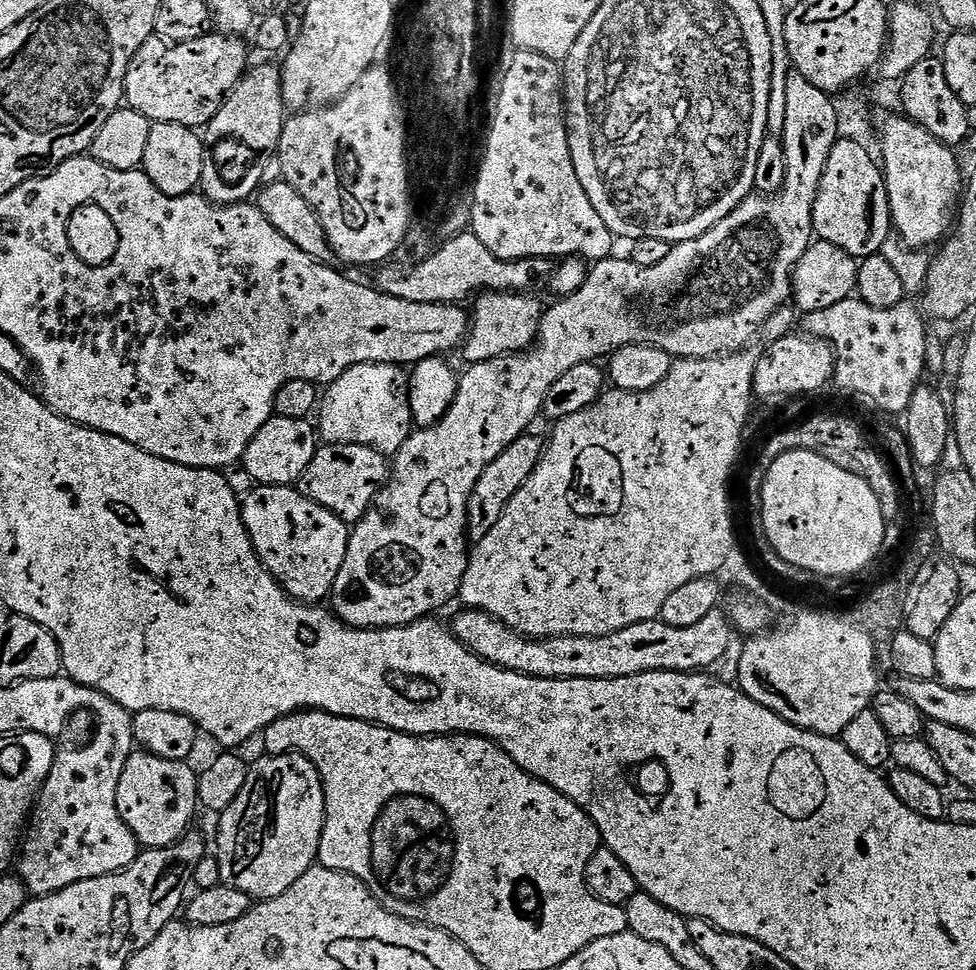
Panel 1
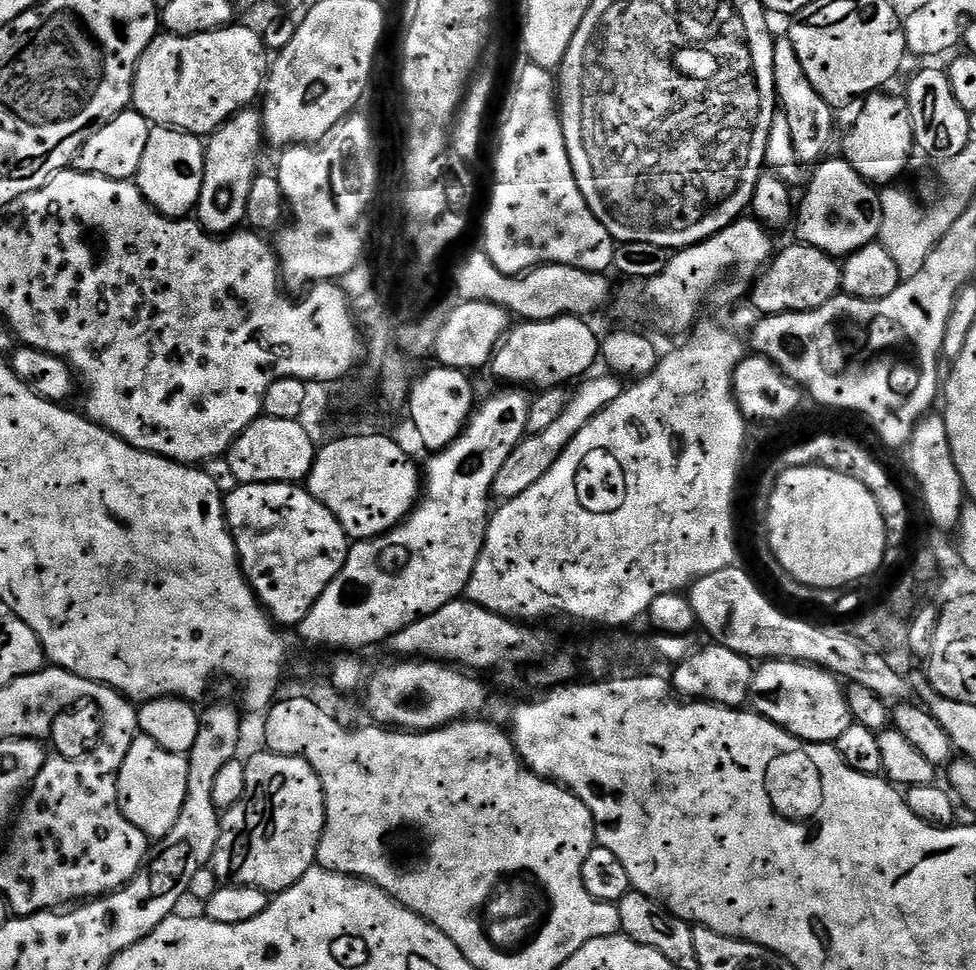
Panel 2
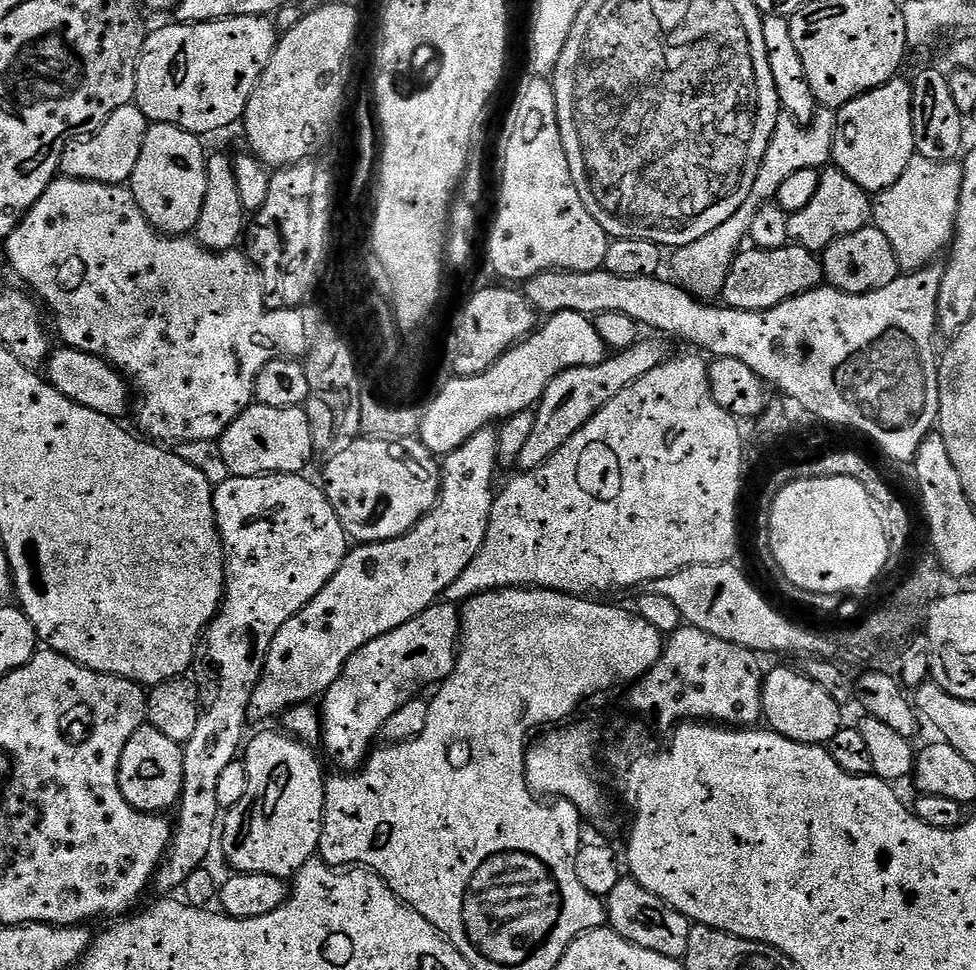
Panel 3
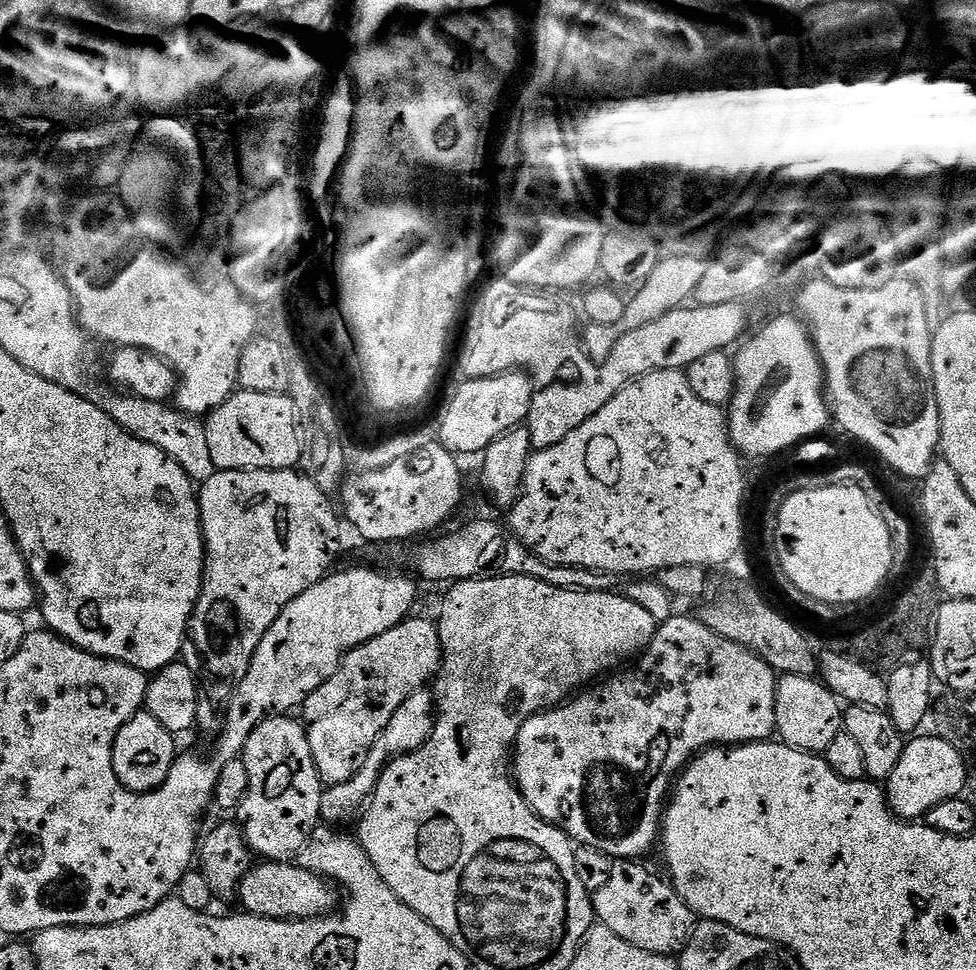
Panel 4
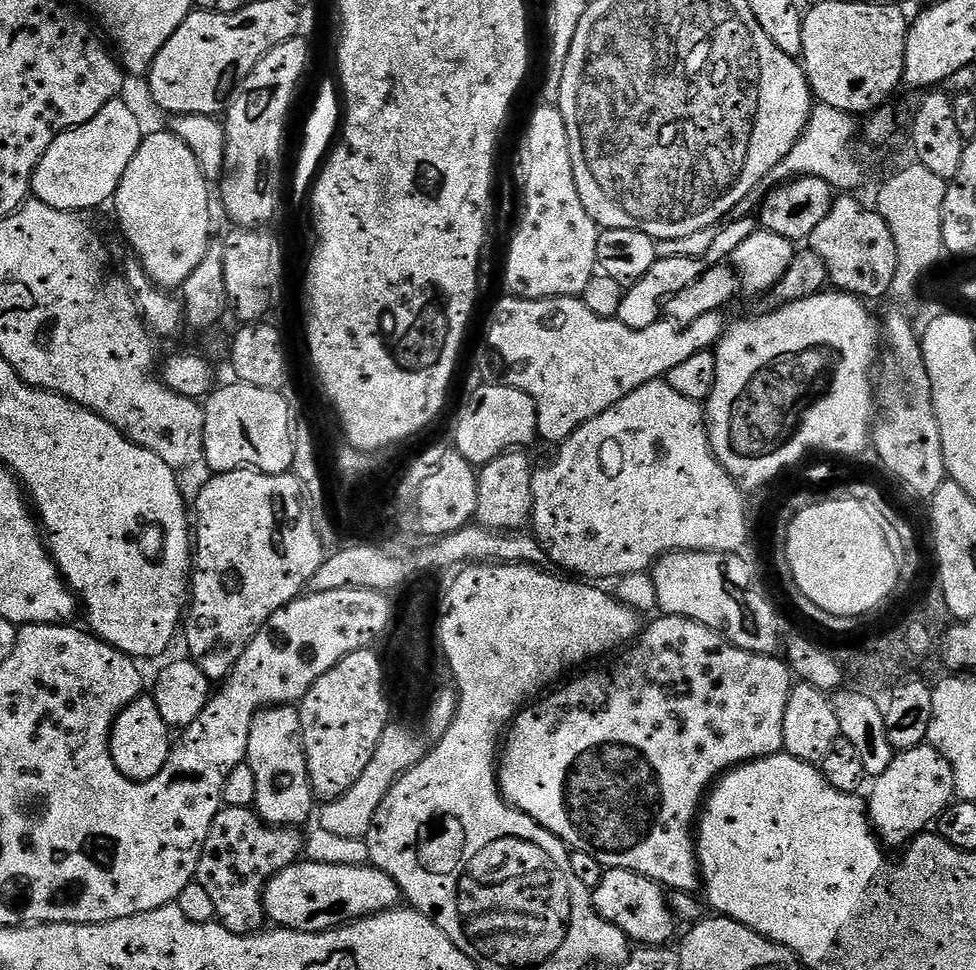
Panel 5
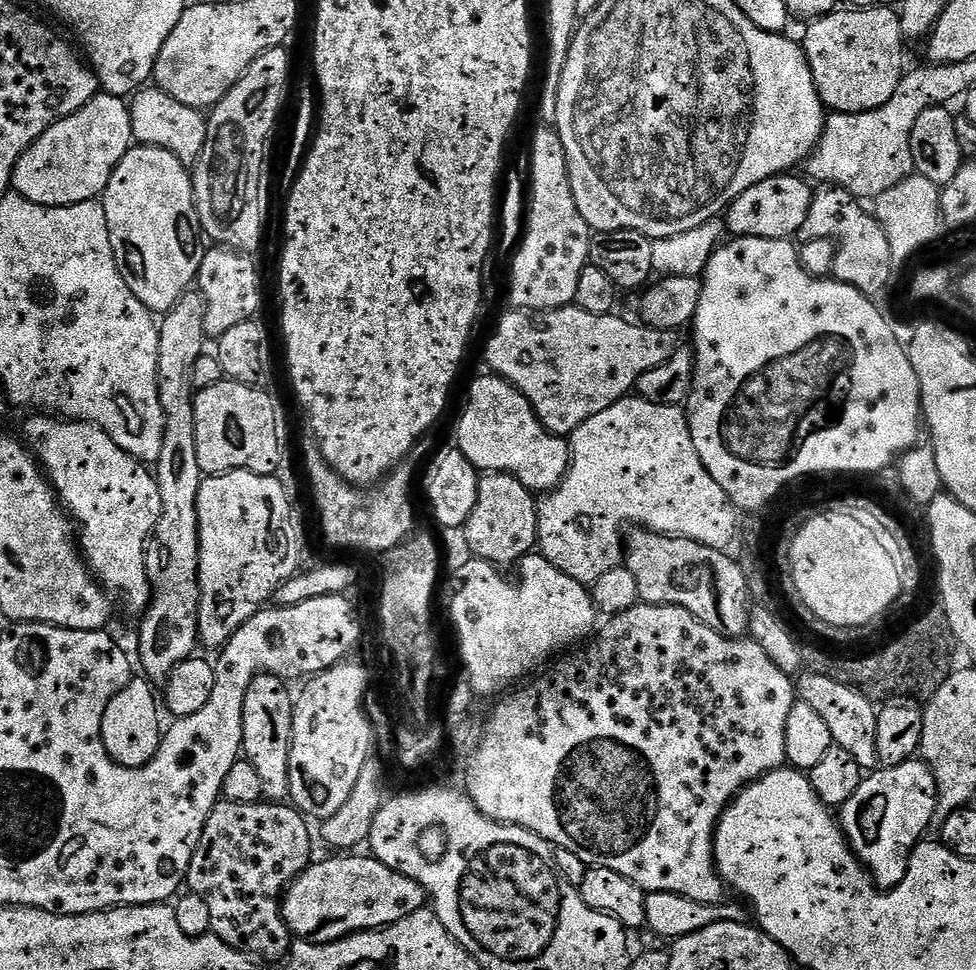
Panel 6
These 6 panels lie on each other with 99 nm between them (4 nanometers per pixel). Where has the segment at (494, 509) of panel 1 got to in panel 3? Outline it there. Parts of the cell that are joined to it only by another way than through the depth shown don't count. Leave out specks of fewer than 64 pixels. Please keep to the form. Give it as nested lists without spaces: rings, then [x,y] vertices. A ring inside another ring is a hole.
[[[641,339],[624,352],[609,355],[598,366],[571,368],[559,372],[550,382],[550,386],[546,386],[544,397],[535,409],[534,430],[530,430],[530,439],[527,440],[526,446],[522,446],[519,467],[531,470],[548,463],[548,459],[571,436],[578,434],[578,430],[582,430],[586,422],[593,420],[617,394],[638,382],[638,378],[646,378],[646,374],[650,374],[650,370],[664,363],[665,359],[666,353],[658,341]]]

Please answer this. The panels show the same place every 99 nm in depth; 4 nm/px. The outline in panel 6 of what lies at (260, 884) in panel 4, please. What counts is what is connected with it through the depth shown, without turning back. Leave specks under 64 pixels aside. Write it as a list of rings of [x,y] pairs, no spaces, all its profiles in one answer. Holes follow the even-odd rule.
[[[332,854],[329,860],[317,859],[288,885],[282,897],[282,911],[286,926],[297,941],[329,944],[356,932],[397,924],[425,907],[424,887],[414,878],[390,870],[371,854],[354,855],[358,854]]]

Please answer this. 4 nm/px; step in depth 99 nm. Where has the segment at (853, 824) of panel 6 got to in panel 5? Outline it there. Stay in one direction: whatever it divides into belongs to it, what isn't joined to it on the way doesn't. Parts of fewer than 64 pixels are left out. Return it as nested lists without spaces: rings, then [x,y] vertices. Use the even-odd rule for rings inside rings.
[[[931,744],[896,752],[890,766],[881,776],[871,781],[872,793],[866,796],[868,823],[885,849],[903,849],[925,830],[935,825],[936,819],[954,800],[954,776],[951,766]]]

